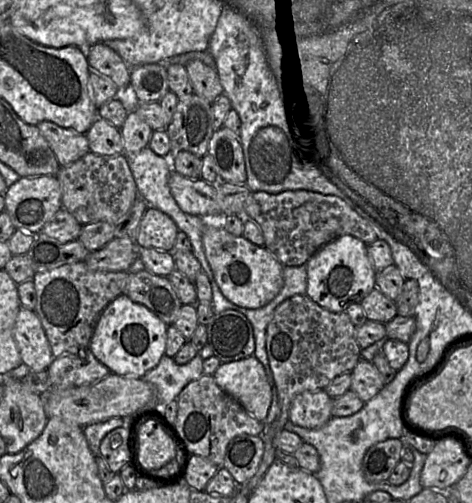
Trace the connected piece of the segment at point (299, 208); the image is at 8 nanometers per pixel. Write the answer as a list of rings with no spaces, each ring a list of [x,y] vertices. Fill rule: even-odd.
[[[306,190],[279,193],[252,192],[244,207],[246,219],[254,220],[262,230],[266,247],[283,266],[301,266],[324,245],[344,235],[358,238],[369,245],[377,235],[342,199]]]

